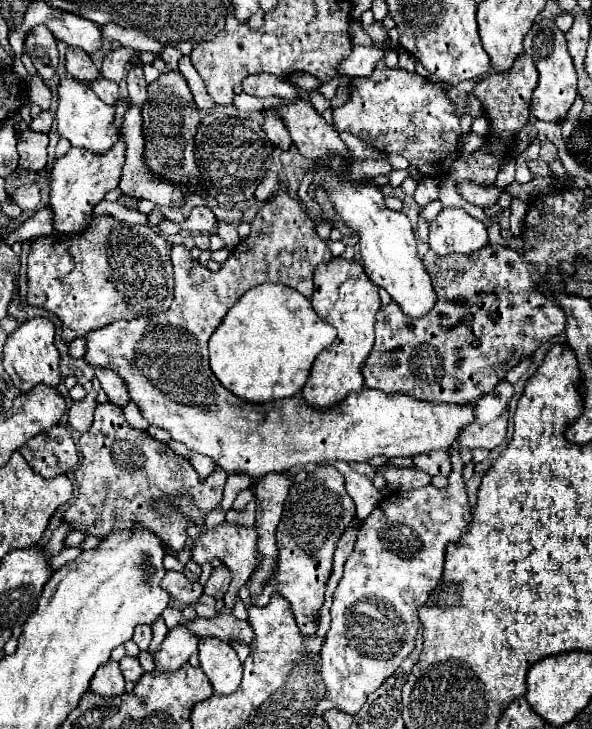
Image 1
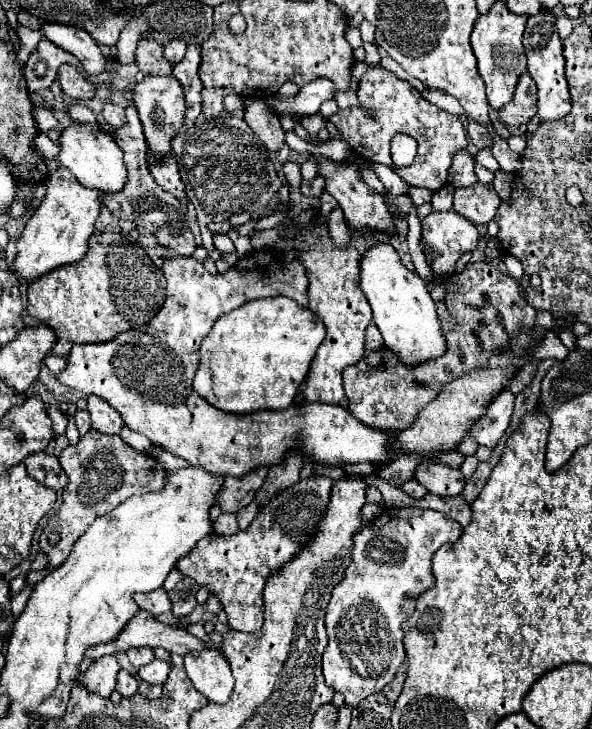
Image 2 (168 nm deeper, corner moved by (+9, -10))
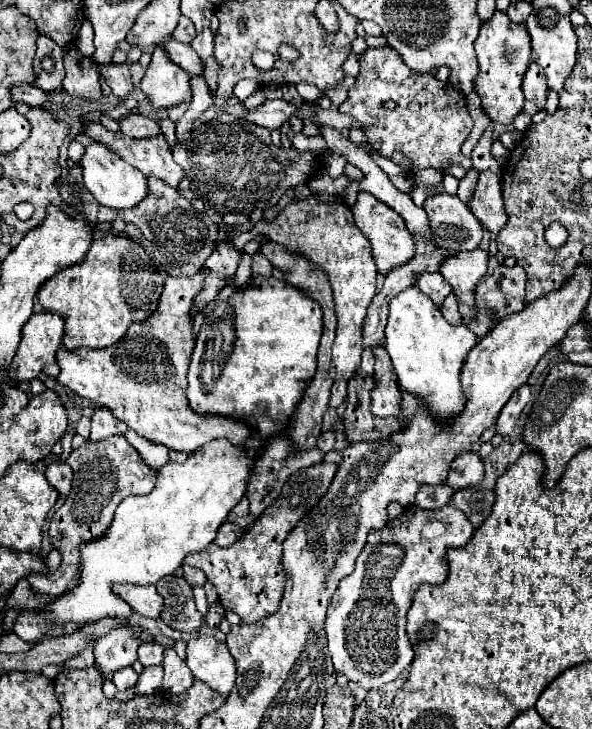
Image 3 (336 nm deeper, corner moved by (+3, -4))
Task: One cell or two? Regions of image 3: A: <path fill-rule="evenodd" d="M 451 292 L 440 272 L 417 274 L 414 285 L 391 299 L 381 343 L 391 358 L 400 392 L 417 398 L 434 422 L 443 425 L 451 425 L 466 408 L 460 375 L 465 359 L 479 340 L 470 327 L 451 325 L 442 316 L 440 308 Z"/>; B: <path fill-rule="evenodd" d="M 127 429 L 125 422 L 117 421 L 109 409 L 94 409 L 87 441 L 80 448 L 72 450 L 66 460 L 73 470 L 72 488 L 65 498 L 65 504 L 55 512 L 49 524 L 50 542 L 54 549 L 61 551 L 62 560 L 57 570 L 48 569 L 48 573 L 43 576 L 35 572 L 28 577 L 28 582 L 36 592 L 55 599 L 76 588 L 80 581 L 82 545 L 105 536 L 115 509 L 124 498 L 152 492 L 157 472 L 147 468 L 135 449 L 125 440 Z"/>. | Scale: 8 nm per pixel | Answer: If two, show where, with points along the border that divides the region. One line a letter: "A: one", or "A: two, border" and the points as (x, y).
A: two, border (413, 285), (427, 296), (439, 308)
B: two, border (123, 435), (112, 435), (98, 441), (87, 440)

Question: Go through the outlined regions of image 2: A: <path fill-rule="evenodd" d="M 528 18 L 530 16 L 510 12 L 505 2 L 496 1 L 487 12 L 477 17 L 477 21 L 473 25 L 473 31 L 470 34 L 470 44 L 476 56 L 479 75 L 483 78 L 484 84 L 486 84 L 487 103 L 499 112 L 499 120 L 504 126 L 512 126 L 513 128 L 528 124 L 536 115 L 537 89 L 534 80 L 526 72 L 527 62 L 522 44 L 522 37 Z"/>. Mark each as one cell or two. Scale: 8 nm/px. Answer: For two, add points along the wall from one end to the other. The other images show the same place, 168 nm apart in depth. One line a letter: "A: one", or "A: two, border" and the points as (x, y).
A: two, border (525, 70), (516, 81), (512, 98), (498, 110)

